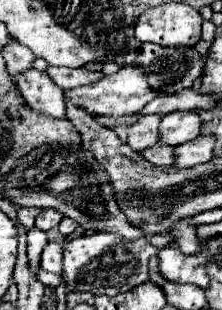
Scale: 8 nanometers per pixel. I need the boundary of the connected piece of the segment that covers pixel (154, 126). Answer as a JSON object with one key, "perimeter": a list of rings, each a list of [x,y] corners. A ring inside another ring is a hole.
{"perimeter":[[[140,115],[128,131],[128,145],[134,151],[142,151],[160,141],[160,115]]]}

